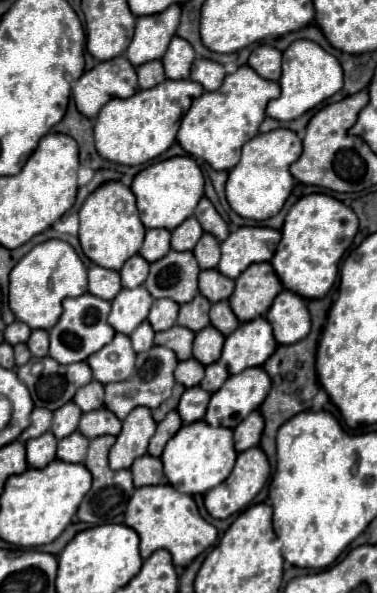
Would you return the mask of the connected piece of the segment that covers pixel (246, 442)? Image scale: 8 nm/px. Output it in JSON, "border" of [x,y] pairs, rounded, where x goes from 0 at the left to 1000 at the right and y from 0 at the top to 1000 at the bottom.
{"border":[[[676,691],[676,698],[666,698],[666,705],[655,705],[655,712],[639,712],[623,725],[623,759],[629,762],[650,762],[671,752],[687,749],[692,732],[698,732],[698,702]]]}

